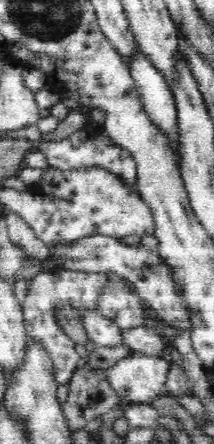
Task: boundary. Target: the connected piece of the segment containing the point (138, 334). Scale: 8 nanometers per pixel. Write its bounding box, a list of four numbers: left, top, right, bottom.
[122,325,169,358]

